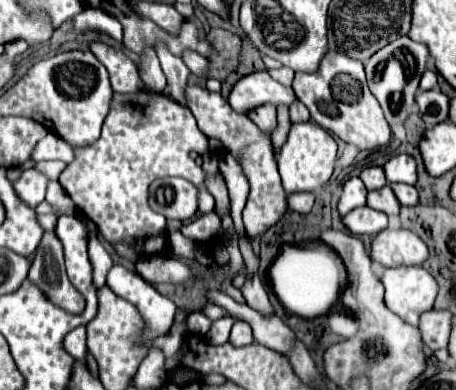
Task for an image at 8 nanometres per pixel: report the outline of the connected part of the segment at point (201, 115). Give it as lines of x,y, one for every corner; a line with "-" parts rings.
186,85
184,95
186,95
186,107
196,117
200,131
206,137
220,139
228,153
232,151
232,153
236,153
236,157
240,157
244,175
250,183
247,204
242,211
245,231
250,233
250,237
264,235
286,213
286,193
284,193
284,187
280,183
280,175
278,175
278,167
276,167
270,137
266,133
262,133
248,117
230,109
228,101
220,93
212,93
212,91
208,91
200,85

